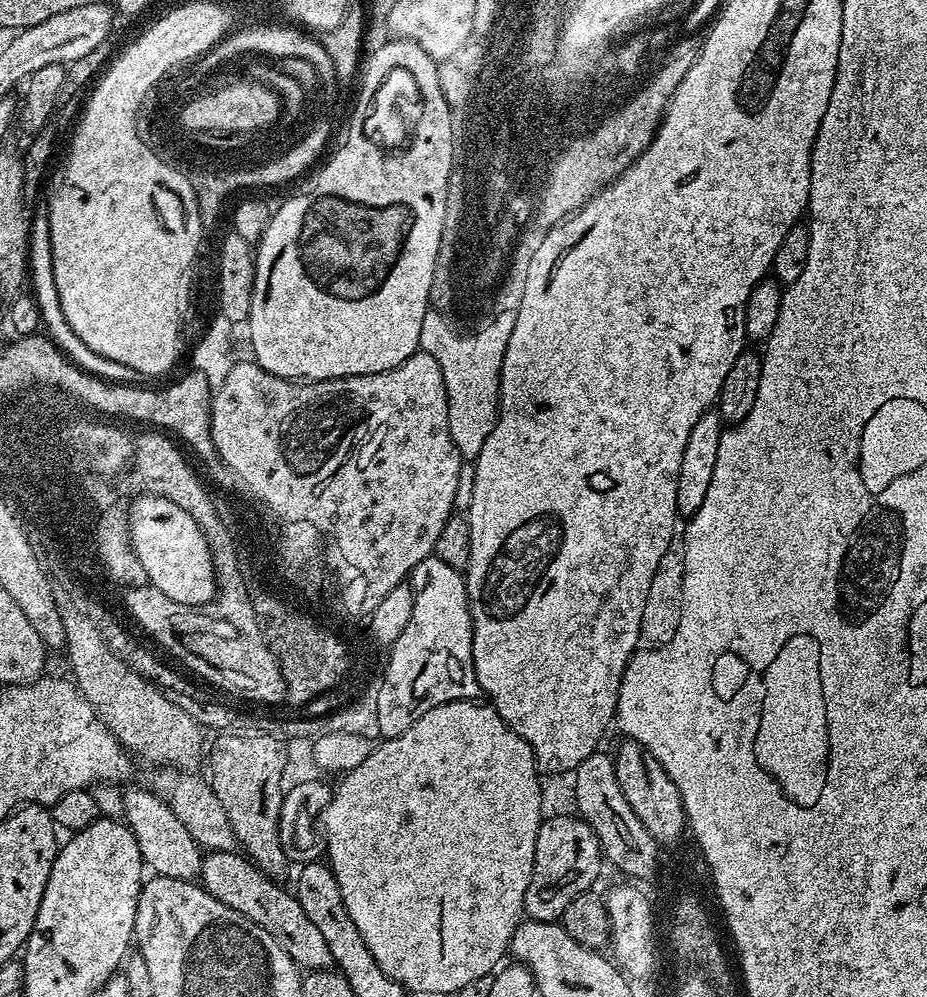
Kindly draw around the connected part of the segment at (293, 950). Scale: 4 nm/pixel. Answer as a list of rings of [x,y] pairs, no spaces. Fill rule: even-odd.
[[[209,851],[203,857],[198,875],[199,883],[218,902],[230,906],[230,910],[238,910],[250,922],[262,926],[286,954],[295,962],[297,968],[308,972],[326,972],[333,967],[332,955],[326,946],[326,938],[318,931],[318,926],[306,918],[306,910],[302,910],[300,901],[291,891],[284,889],[283,883],[270,879],[256,869],[251,860],[239,851]]]

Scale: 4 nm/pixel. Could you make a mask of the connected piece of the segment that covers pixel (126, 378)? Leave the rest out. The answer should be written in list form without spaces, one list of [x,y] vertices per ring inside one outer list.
[[[40,202],[32,212],[32,228],[29,230],[28,278],[30,295],[38,302],[43,331],[49,340],[56,343],[58,350],[62,350],[62,354],[66,354],[66,358],[74,362],[74,366],[86,370],[86,374],[94,374],[98,378],[109,380],[112,384],[140,386],[145,383],[146,377],[138,370],[130,370],[130,366],[122,366],[120,362],[107,360],[94,354],[94,350],[90,350],[90,346],[86,346],[86,342],[82,342],[82,338],[74,334],[70,322],[66,322],[66,314],[62,314],[62,302],[58,302],[58,285],[54,282],[54,249],[50,246],[50,218],[47,203],[44,202]]]

